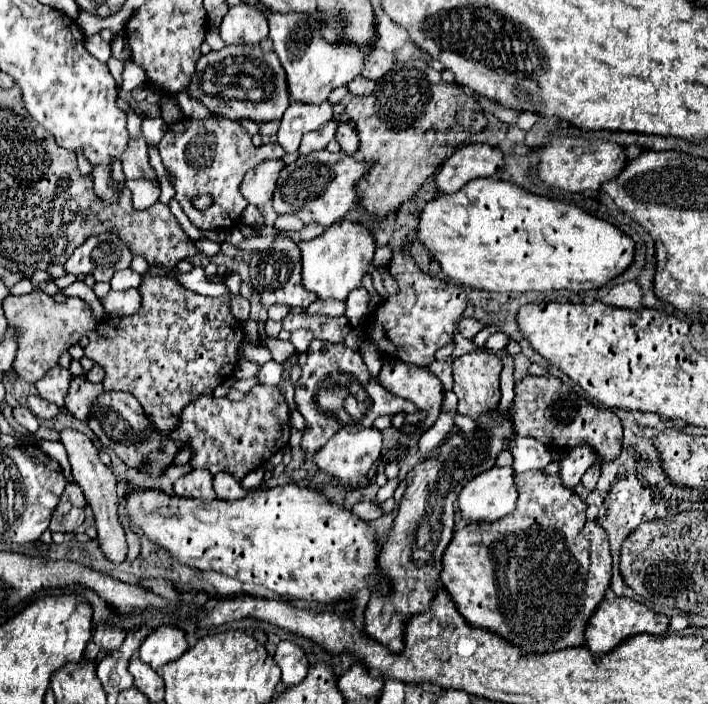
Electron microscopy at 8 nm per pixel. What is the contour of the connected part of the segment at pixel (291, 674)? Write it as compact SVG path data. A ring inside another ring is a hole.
M280 641L274 653L276 665L282 669L282 683L286 687L300 683L308 673L308 659L302 647L294 645L292 641Z

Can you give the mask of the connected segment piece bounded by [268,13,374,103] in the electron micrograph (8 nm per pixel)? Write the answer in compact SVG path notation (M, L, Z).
M270 13L268 25L270 25L270 39L274 43L274 51L278 53L280 63L288 75L292 101L302 101L302 103L326 101L334 87L346 85L362 73L366 57L374 51L374 39L362 45L326 41L320 33L320 25L316 17L306 13L290 13L290 15Z

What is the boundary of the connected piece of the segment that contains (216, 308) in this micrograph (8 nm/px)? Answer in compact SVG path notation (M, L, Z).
M152 273L142 275L138 291L142 295L142 305L134 315L110 317L106 321L95 321L92 318L90 323L86 323L88 325L86 335L82 333L79 335L90 339L86 355L104 369L104 381L102 381L104 389L132 393L142 405L144 415L152 423L154 431L166 435L166 439L160 441L162 449L150 453L148 459L150 463L146 461L142 467L146 475L160 477L174 463L174 457L182 449L182 443L170 439L170 433L174 431L174 427L180 425L180 415L184 407L194 403L200 395L212 395L214 389L234 373L240 359L238 349L242 347L246 333L242 321L238 321L230 311L230 297L202 297L190 293L180 283L176 283L176 279L168 275L152 275Z

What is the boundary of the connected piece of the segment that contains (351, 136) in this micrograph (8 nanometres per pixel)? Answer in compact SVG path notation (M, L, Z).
M342 121L340 127L338 127L338 131L336 131L336 141L340 143L340 147L342 147L344 153L354 155L358 151L358 145L360 145L356 127L352 123L348 123L348 121Z

